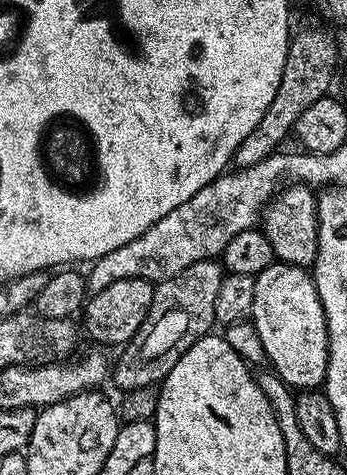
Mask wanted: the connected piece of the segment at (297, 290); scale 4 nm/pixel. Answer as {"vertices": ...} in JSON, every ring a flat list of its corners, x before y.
{"vertices":[[274,262,254,276,256,301,252,301,252,322,264,345,266,363,295,392,321,388,326,381,328,325,313,274,307,268]]}

